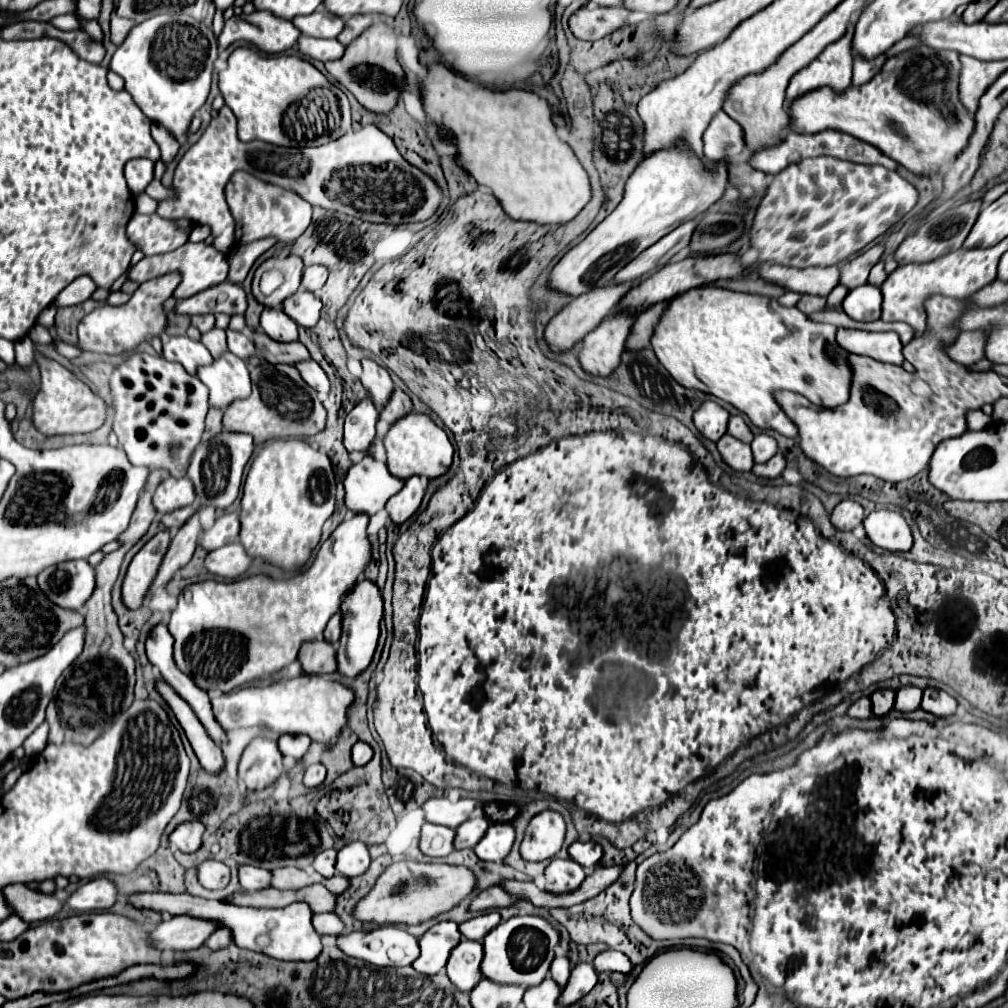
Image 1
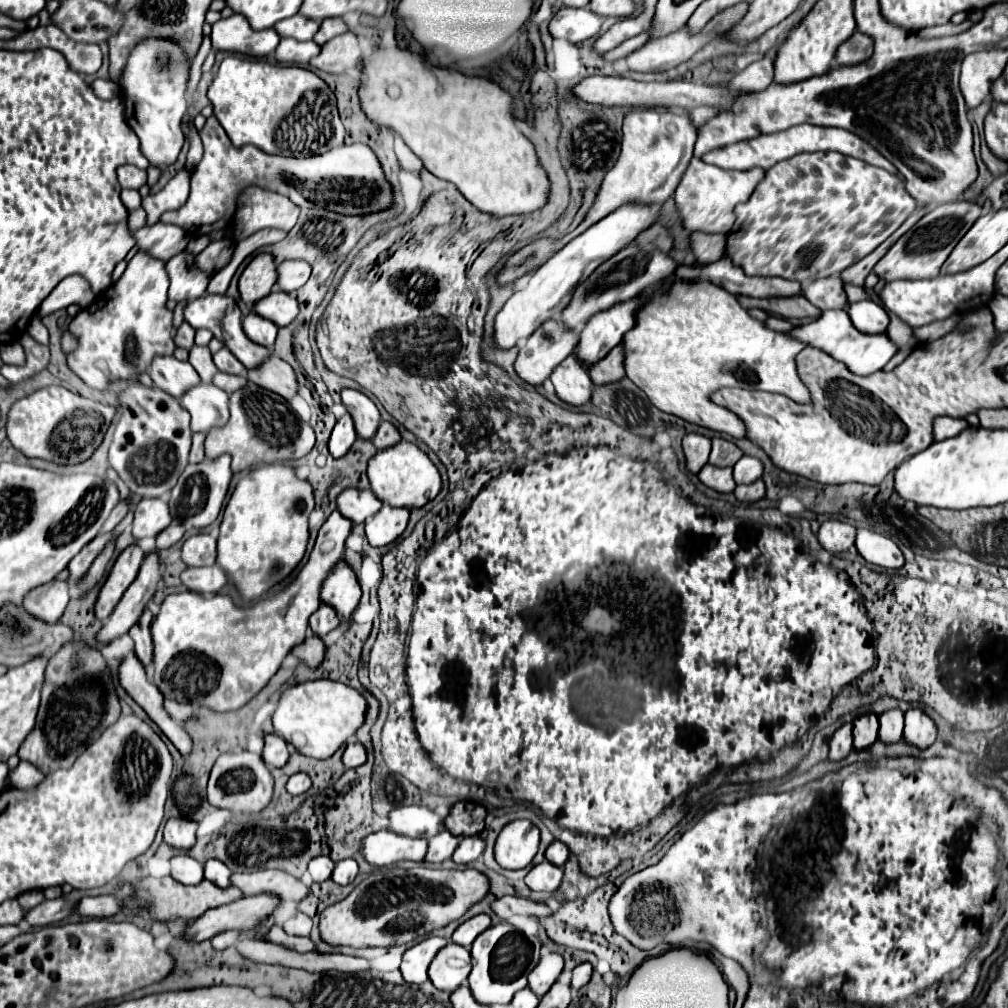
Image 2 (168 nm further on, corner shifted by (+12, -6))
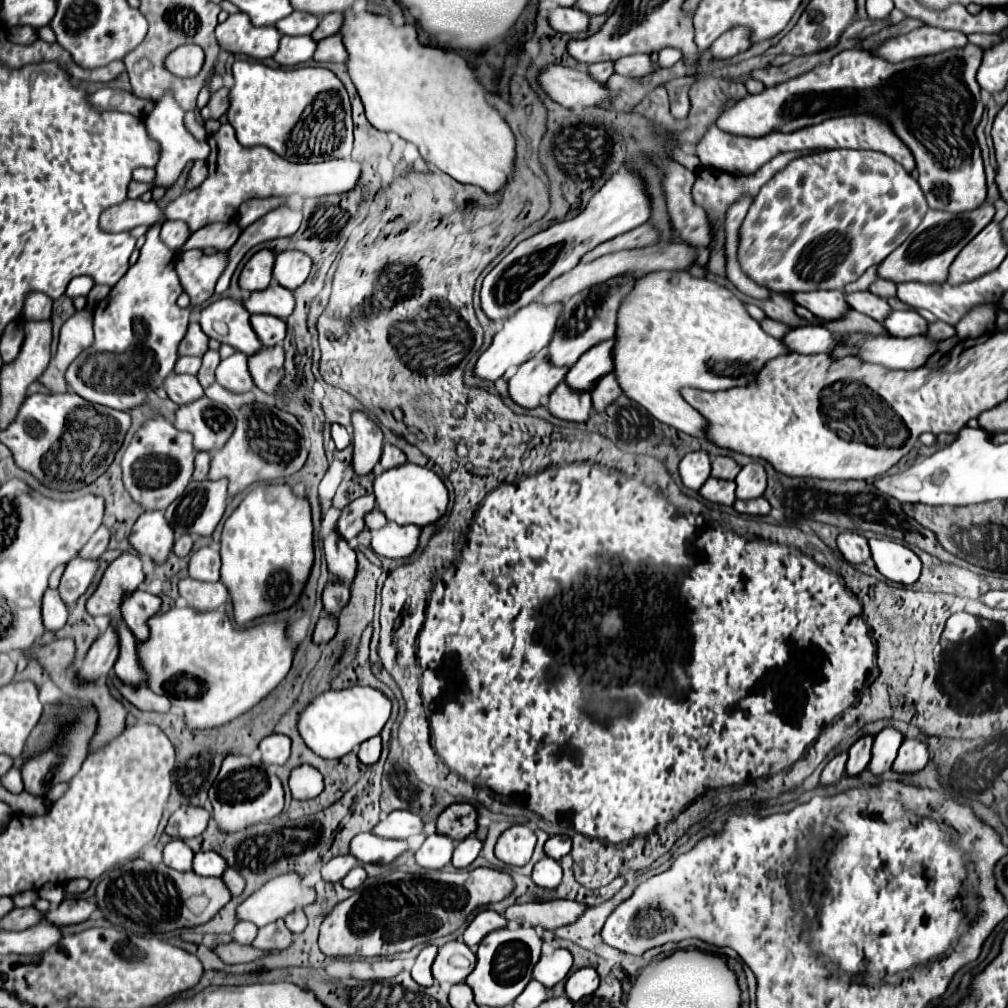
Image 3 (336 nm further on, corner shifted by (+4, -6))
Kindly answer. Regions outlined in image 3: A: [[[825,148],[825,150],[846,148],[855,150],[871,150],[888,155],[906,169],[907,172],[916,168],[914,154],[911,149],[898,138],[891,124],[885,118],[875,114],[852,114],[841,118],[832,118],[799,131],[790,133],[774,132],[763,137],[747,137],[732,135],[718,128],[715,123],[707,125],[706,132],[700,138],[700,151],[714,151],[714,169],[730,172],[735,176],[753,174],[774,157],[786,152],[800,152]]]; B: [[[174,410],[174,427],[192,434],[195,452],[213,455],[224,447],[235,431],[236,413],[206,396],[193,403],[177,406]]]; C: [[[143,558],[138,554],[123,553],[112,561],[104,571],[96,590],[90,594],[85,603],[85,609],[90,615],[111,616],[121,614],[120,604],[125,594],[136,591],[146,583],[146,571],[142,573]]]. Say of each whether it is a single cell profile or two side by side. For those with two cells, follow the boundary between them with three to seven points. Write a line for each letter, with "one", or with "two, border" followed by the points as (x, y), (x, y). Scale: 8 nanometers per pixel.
A: one
B: one
C: one

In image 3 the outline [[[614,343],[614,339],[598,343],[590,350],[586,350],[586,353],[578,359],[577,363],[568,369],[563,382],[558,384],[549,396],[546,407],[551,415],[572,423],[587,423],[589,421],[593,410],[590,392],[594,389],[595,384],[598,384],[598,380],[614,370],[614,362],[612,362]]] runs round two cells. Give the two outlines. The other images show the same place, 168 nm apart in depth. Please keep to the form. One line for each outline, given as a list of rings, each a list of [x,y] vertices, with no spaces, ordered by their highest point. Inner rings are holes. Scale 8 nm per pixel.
[[[610,339],[586,350],[577,363],[568,369],[563,382],[575,392],[591,392],[595,384],[598,384],[598,380],[614,370],[614,343],[615,340]]]
[[[564,382],[554,388],[546,407],[554,417],[572,423],[587,423],[593,410],[590,392],[575,392]]]

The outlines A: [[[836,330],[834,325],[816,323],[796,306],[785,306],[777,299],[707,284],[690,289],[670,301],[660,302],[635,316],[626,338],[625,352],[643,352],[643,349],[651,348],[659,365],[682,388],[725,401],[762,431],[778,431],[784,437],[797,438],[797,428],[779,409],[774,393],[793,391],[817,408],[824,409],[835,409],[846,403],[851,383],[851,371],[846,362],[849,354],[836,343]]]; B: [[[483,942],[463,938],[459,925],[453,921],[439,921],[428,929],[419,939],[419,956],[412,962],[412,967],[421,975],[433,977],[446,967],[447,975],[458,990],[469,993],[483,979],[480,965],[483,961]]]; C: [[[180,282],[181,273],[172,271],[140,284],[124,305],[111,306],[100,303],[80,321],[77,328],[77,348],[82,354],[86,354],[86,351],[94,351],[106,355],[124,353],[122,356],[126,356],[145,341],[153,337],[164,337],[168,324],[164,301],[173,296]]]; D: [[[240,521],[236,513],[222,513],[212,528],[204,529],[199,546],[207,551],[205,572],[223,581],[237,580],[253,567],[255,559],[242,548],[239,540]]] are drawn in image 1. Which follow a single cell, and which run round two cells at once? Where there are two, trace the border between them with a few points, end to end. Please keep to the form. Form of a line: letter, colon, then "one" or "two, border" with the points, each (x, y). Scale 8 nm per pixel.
A: two, border (667, 302), (651, 332), (649, 339), (651, 347)
B: two, border (462, 937), (449, 953), (445, 966)
C: one
D: two, border (237, 541), (223, 544), (207, 552)

